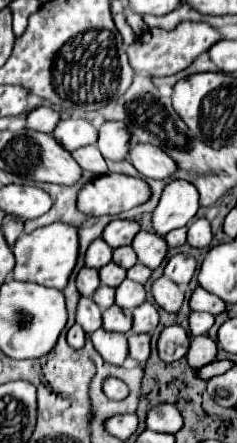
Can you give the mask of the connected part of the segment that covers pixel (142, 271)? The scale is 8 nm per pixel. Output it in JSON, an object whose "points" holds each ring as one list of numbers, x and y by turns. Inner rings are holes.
{"points":[[137,264,135,268,129,268,129,270,127,270,127,278,135,280,135,282,139,282,139,284,145,284,145,282,151,278,151,274,153,274,153,270,147,268,147,266,143,266,143,264]]}

